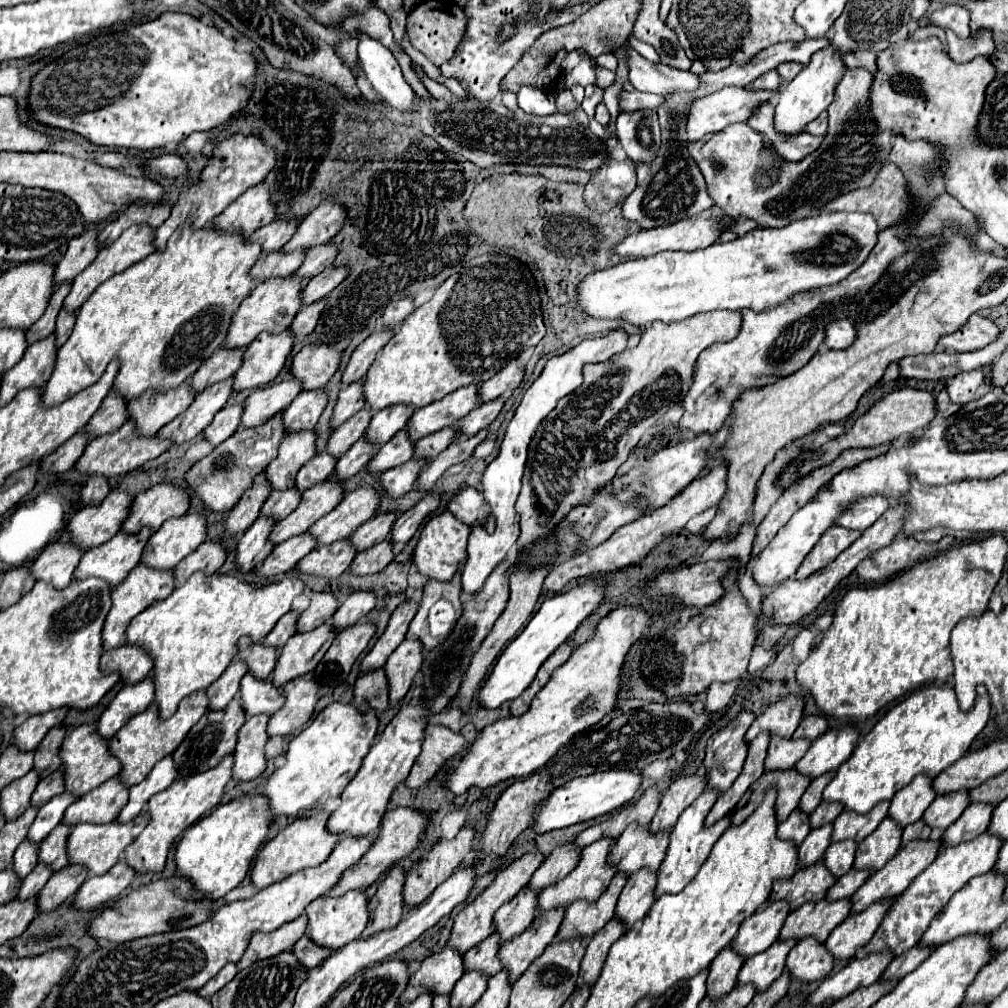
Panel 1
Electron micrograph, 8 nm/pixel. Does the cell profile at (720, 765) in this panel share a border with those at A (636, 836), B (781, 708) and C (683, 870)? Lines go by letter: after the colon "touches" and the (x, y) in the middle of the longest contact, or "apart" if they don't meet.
A: apart
B: touches (747, 730)
C: touches (714, 791)

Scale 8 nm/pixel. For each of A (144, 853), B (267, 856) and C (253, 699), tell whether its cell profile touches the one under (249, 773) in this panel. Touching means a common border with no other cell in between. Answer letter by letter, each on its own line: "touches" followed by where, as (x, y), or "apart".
A: touches (232, 766)
B: apart
C: touches (259, 714)

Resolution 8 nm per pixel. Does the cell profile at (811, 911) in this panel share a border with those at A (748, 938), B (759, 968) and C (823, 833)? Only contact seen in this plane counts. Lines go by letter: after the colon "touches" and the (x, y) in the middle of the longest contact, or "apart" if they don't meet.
A: touches (782, 924)
B: touches (788, 940)
C: apart

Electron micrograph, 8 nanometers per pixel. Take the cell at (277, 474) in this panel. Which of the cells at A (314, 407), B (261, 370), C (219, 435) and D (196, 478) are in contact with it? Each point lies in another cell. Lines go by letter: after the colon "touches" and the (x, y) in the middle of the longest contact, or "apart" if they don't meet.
A: touches (301, 430)
B: apart
C: apart
D: touches (277, 452)

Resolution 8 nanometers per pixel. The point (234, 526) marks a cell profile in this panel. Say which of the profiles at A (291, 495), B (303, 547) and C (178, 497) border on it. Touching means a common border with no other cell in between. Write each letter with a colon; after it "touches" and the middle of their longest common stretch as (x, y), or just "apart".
A: touches (265, 502)
B: apart
C: apart

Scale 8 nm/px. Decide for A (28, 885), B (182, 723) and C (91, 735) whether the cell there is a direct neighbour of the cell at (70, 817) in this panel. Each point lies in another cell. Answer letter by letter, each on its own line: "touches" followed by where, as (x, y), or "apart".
A: apart
B: touches (122, 782)
C: touches (98, 785)

